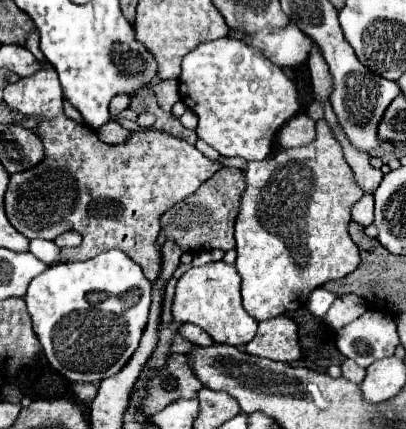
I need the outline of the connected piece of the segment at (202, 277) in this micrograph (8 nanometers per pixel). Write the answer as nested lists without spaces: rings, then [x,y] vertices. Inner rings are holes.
[[[222,260],[198,268],[196,266],[188,268],[178,278],[176,294],[172,300],[172,318],[174,322],[180,324],[190,322],[200,326],[218,344],[234,344],[234,346],[244,346],[246,342],[250,342],[258,328],[258,322],[242,308],[240,276],[236,268]]]

